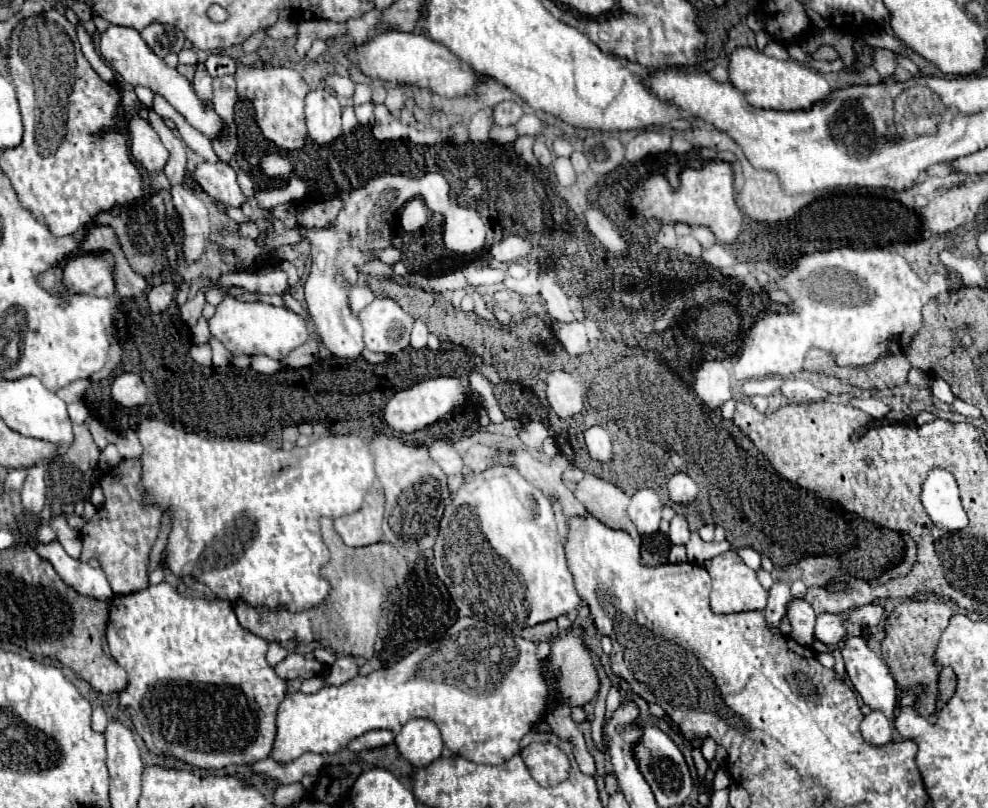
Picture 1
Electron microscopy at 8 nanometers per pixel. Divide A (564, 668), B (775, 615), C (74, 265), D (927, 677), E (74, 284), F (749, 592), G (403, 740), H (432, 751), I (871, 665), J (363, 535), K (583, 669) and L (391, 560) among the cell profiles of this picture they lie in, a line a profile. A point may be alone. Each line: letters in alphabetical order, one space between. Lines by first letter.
A K
B
C E
D
F
G H
I
J
L

